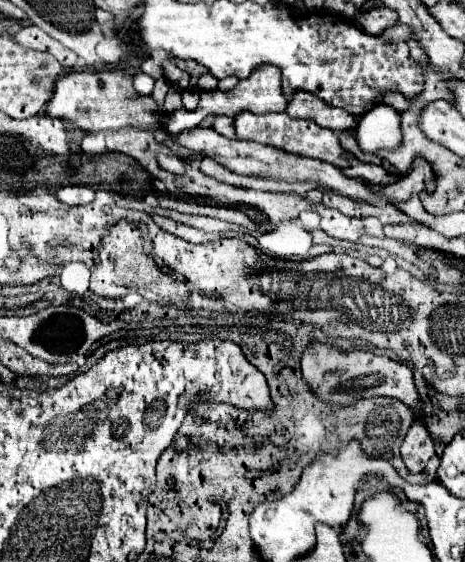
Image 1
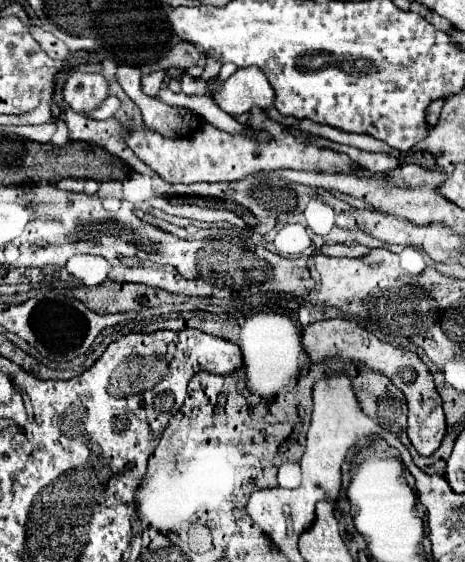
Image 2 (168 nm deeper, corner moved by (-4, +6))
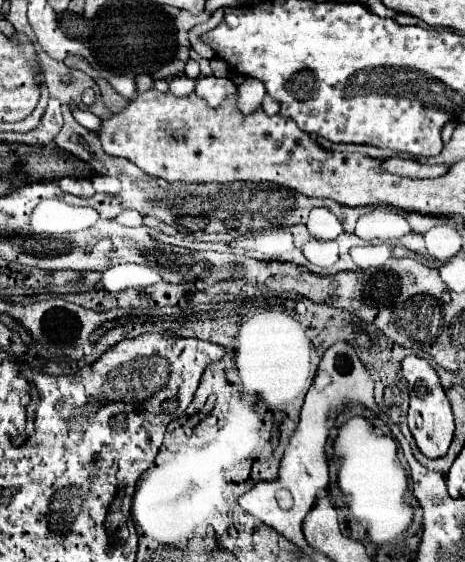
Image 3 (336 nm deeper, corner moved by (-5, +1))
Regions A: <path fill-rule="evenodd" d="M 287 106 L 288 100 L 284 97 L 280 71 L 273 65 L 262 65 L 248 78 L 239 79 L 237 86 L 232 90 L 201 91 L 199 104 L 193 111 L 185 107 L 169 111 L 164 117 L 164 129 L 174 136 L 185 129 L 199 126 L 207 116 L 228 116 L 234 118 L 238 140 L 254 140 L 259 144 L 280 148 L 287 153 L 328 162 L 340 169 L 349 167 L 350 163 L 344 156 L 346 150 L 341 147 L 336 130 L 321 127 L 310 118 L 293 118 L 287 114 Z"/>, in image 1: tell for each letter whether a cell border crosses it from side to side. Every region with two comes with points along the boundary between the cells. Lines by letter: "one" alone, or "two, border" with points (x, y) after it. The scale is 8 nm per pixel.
A: two, border (285, 111), (267, 113), (242, 111), (233, 117)

